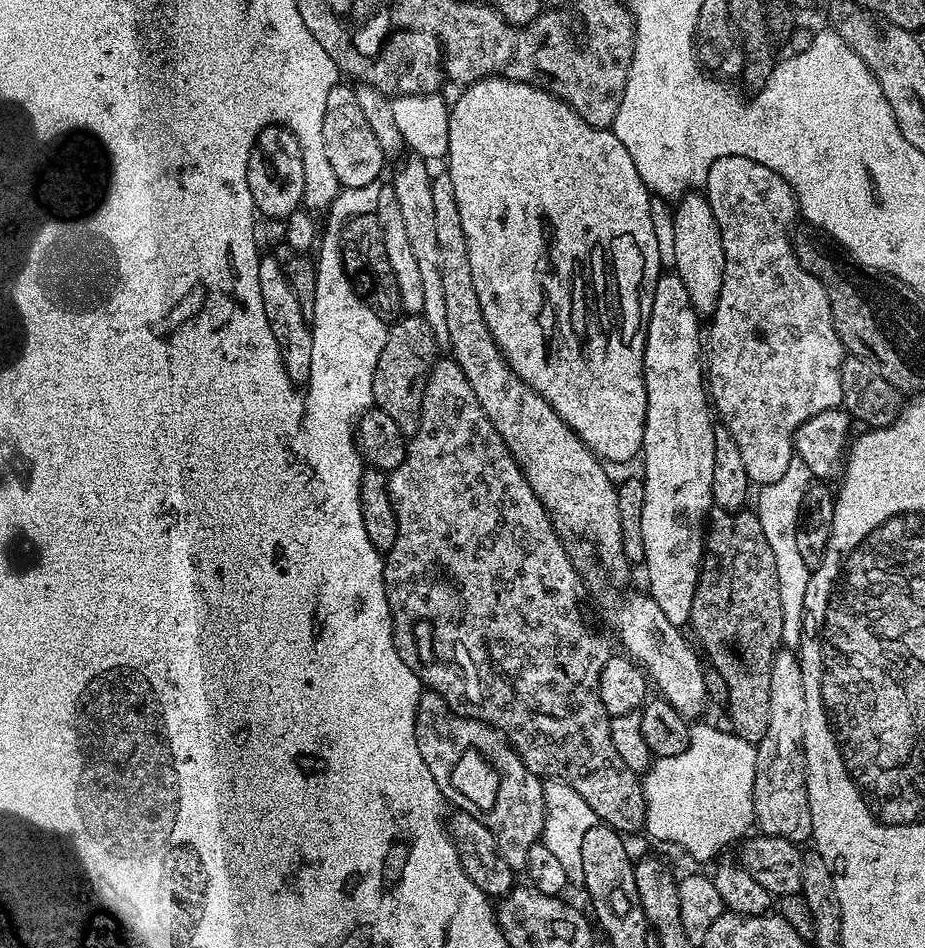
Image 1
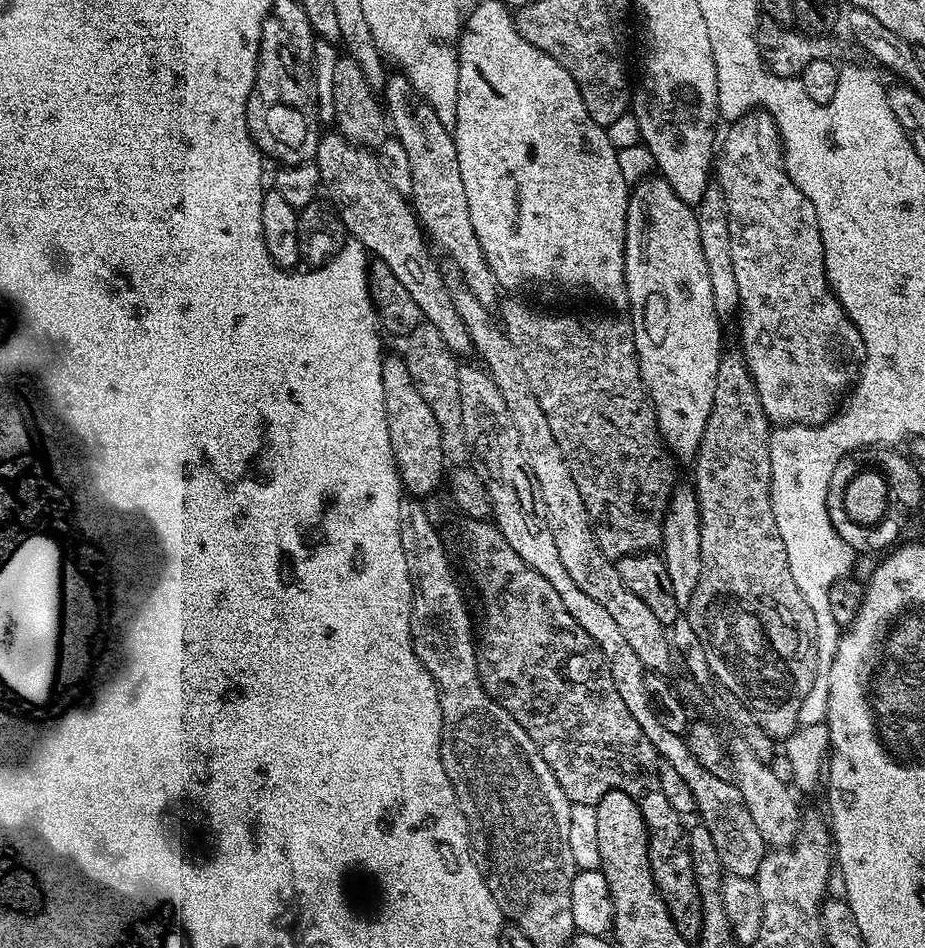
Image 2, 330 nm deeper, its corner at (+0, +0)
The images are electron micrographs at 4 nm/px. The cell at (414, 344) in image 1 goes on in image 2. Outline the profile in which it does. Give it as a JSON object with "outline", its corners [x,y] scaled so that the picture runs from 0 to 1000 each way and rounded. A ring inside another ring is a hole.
{"outline":[[[456,340],[443,348],[441,354],[436,355],[435,374],[439,387],[443,390],[443,399],[448,399],[448,407],[452,407],[452,416],[465,428],[469,436],[469,445],[474,445],[474,458],[478,458],[478,475],[480,484],[485,491],[501,489],[507,484],[506,472],[502,465],[499,454],[499,411],[495,411],[494,372],[482,365],[478,352],[474,352],[474,344]]]}

